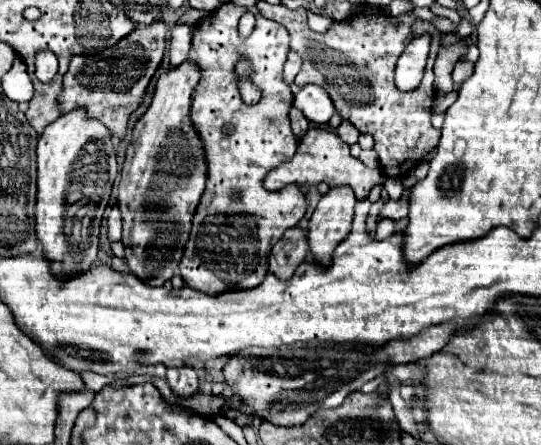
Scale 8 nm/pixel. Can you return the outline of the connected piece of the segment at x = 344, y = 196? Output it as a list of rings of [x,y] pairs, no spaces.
[[[341,185],[329,189],[329,193],[325,193],[317,203],[309,221],[307,239],[311,257],[321,265],[329,263],[337,243],[341,243],[341,239],[351,231],[355,201],[353,189],[349,185]]]

